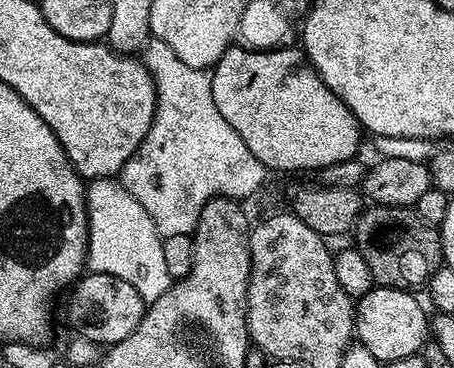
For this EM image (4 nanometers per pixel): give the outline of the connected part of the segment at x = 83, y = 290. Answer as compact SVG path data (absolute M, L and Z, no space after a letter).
M87 272L82 275L66 291L67 303L63 306L63 314L74 333L81 338L88 338L100 348L115 346L125 336L129 336L141 324L148 303L143 301L141 292L129 284L129 280L121 280L121 276L112 274L96 274Z

